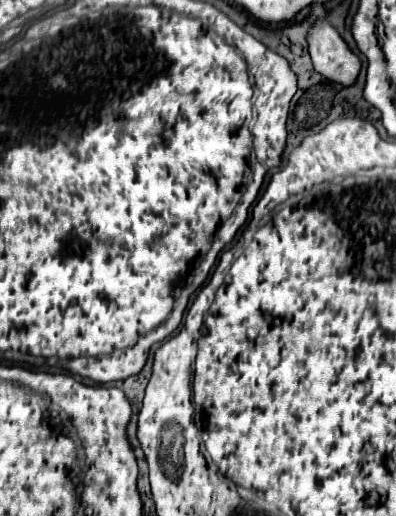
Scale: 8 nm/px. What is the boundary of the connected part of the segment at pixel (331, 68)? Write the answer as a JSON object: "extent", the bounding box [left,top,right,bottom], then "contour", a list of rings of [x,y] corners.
{"extent":[308,22,362,86],"contour":[[[316,22],[310,30],[308,42],[316,72],[342,86],[356,84],[362,62],[328,22]]]}

